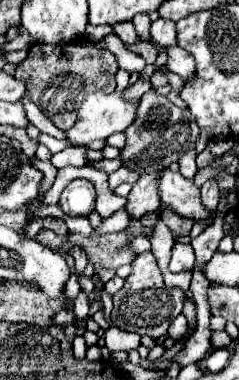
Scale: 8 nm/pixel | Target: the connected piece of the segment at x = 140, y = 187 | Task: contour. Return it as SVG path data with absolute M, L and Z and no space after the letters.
M150 172L150 174L142 174L134 184L126 204L126 210L130 212L132 220L140 220L146 212L156 212L160 208L158 180L160 180L160 172Z

